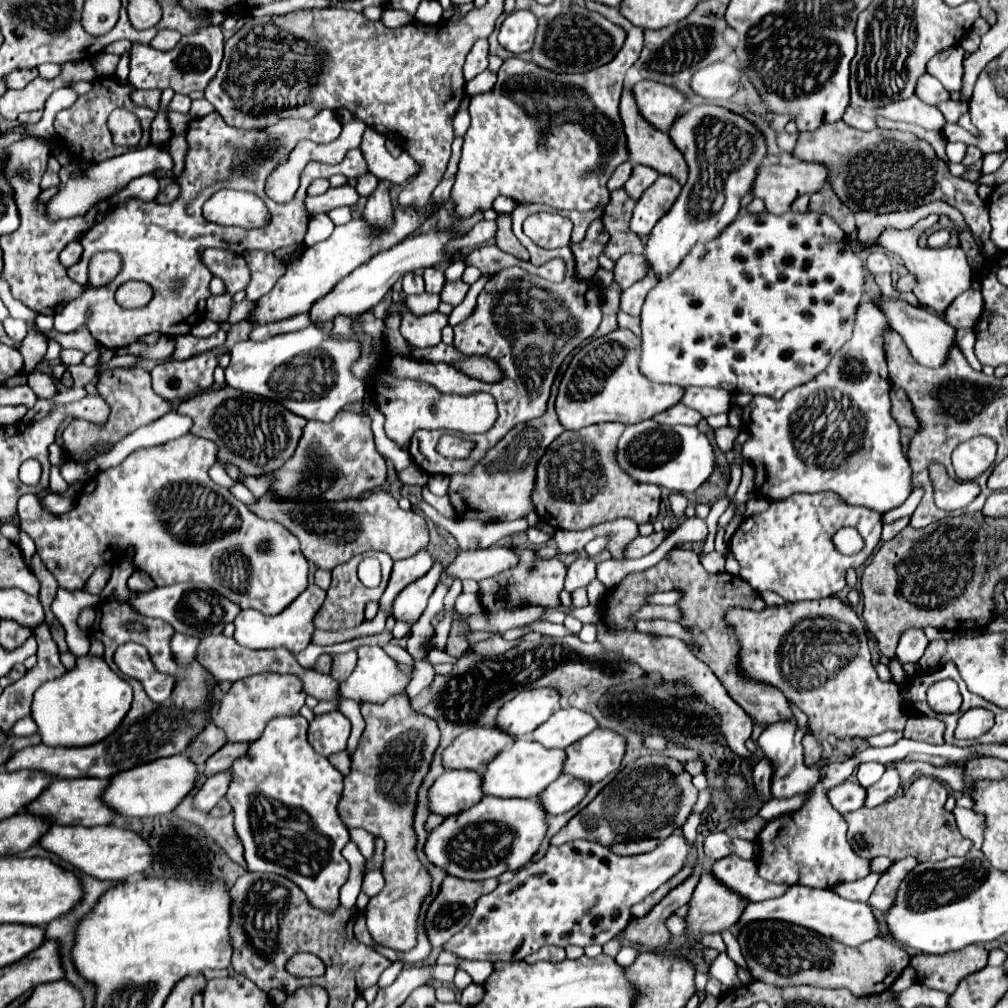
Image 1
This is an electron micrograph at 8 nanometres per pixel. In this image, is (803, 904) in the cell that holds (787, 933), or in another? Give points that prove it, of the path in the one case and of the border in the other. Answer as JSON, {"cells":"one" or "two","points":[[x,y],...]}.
{"cells":"two","points":[[749,923],[761,919],[783,920],[798,926],[805,926],[810,928],[810,930],[815,930],[818,934],[823,934],[826,938],[830,938]]}

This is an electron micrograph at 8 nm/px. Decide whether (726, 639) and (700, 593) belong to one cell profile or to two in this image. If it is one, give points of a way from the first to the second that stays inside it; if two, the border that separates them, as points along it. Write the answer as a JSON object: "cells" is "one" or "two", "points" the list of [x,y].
{"cells":"one","points":[[715,616]]}

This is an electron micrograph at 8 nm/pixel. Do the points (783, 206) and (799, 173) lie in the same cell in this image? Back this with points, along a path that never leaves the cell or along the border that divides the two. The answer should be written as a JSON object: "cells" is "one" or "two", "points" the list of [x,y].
{"cells":"one","points":[[788,190]]}

